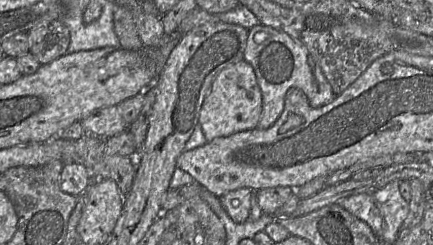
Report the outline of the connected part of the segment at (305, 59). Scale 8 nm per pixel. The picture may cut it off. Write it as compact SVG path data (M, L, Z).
M261 23L249 29L243 60L253 67L262 92L263 110L257 126L259 129L271 127L280 117L286 94L291 88L301 90L313 108L329 104L336 96L319 62L306 45L282 30Z

